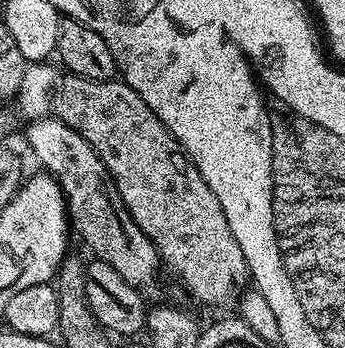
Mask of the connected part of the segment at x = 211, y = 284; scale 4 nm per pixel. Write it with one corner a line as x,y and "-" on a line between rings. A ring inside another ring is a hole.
69,74
59,79
54,90
52,101
53,119
64,122
84,142
96,150
96,154
104,162
124,206
130,217
140,226
144,234
156,246
161,263
170,267
170,272
178,276
178,280
202,304
230,304
239,299
240,293
247,287
248,273
244,250
240,250
240,242
232,238
232,230
228,230
228,218
224,218
224,210
220,210
220,202
212,190
208,190
208,182
200,178
200,170
186,157
186,152
176,142
176,138
152,114
150,107
121,79
89,80

